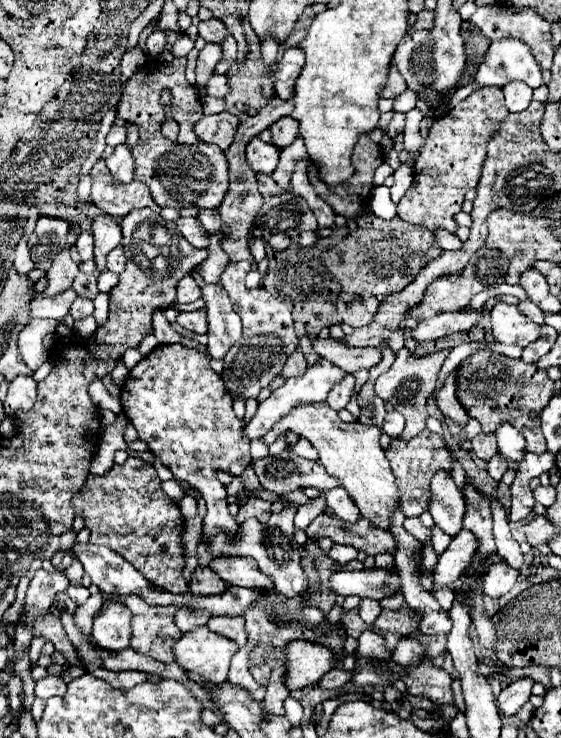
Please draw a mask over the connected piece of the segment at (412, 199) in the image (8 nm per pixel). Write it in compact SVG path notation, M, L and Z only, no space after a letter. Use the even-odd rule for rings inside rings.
M485 86L473 92L453 110L435 118L433 126L429 128L425 148L415 162L413 184L397 204L397 216L431 232L447 230L455 234L455 230L459 228L459 224L455 222L455 214L461 212L465 192L477 188L487 154L487 142L507 114L509 112L505 108L503 90L497 86Z

